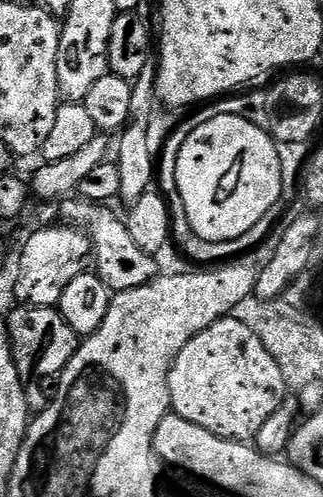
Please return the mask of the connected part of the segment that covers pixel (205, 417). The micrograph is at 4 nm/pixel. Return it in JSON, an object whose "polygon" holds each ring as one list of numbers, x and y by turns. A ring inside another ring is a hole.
{"polygon":[[231,315,206,327,198,335,194,335,194,339,186,343,186,347,182,347,172,364,168,382,171,412,214,431,219,437,231,437,234,441,242,442,255,438,262,431,263,423,282,404,290,389,290,382,284,377,282,367,266,349,262,339,258,339,258,335,254,335,254,331,246,327,246,323,237,321]]}

